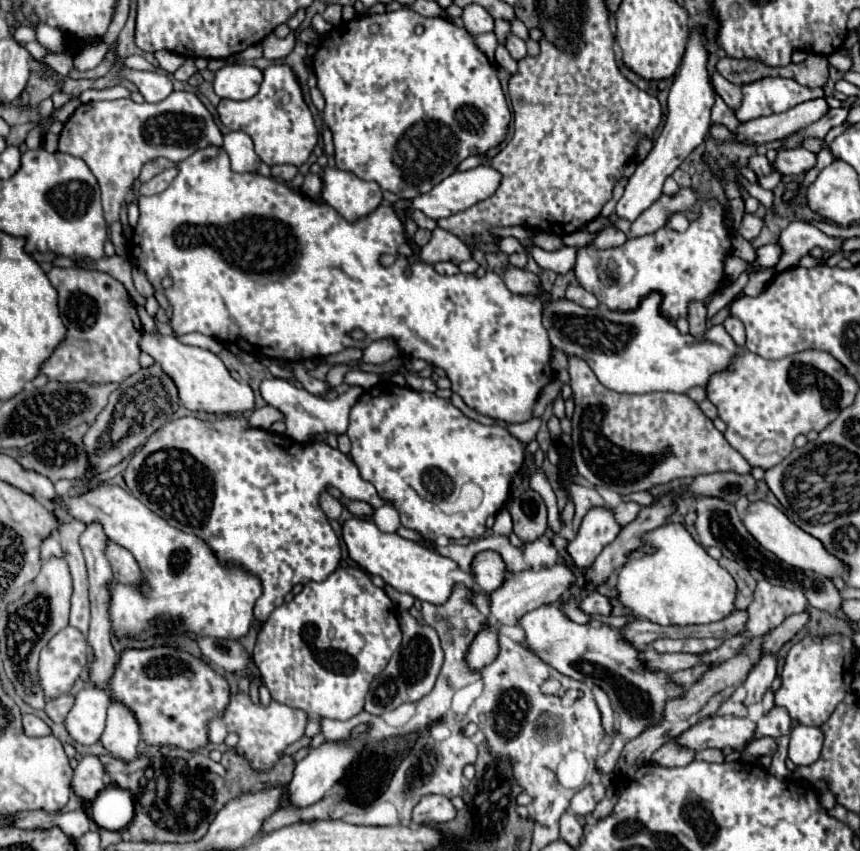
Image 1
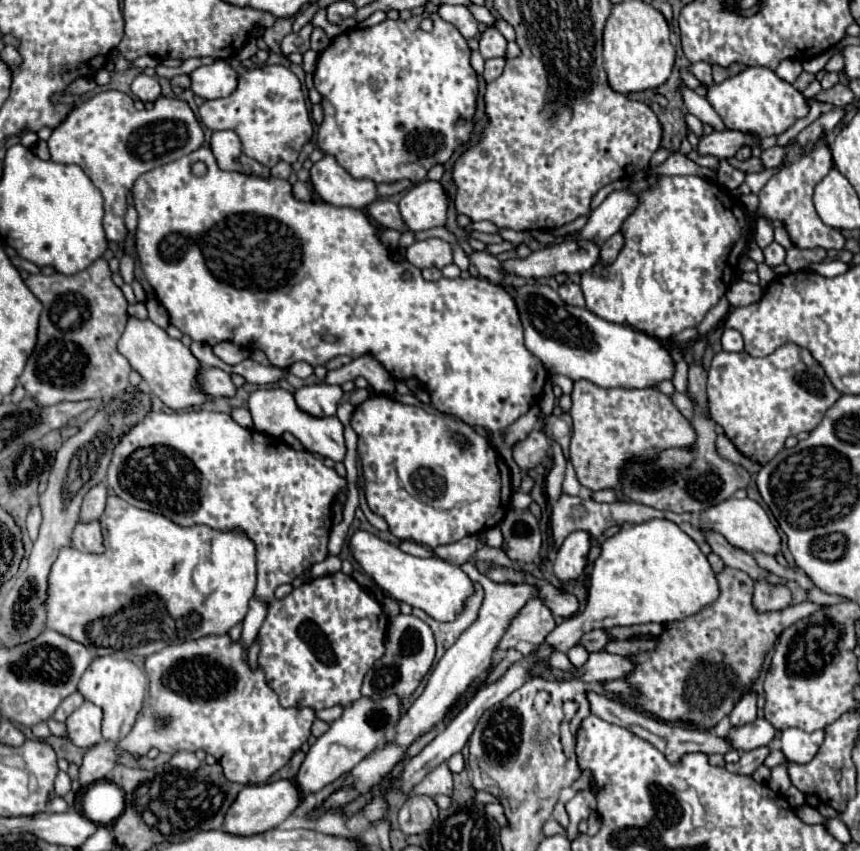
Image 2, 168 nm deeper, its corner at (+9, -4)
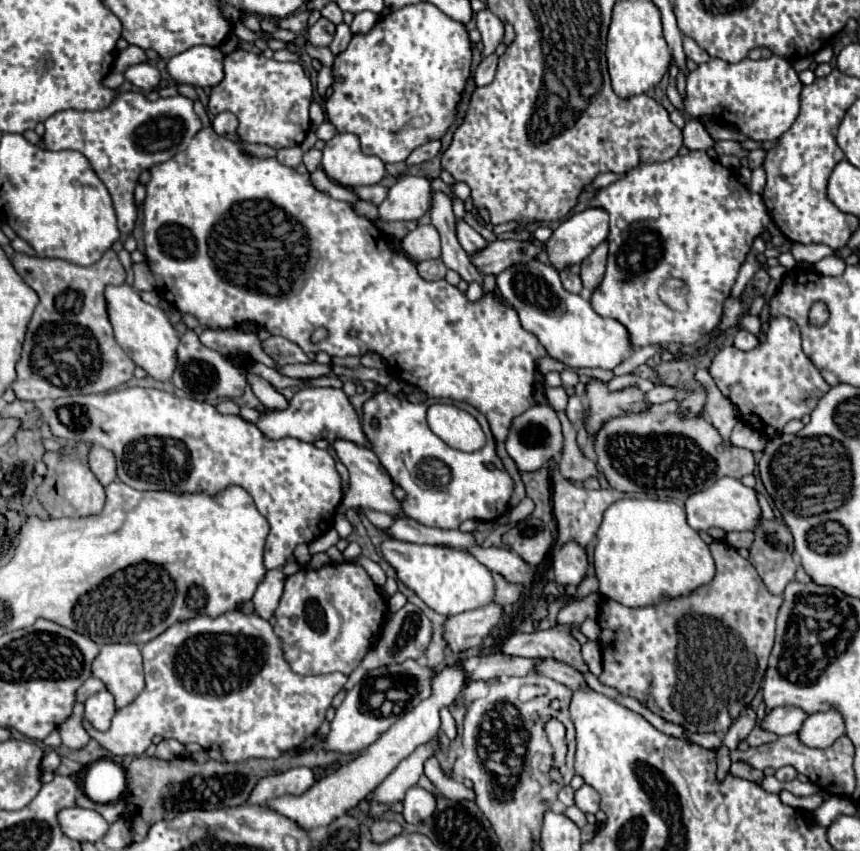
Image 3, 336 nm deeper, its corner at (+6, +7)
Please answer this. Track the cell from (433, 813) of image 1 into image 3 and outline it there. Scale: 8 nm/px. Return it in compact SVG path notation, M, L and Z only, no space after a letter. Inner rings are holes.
M412 787L408 789L406 797L404 797L404 819L408 823L420 823L424 819L428 819L436 809L436 799L430 791L420 789L420 787Z

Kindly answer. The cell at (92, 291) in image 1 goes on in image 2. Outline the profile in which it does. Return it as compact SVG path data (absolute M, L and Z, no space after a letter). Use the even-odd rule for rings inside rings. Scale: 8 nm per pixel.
M99 258L93 262L93 266L85 268L83 272L77 272L73 276L65 274L35 274L27 280L29 290L41 300L43 312L39 320L39 338L33 354L27 360L27 366L19 378L19 382L25 386L27 394L33 396L39 404L51 406L63 400L89 400L89 398L111 398L119 392L123 392L129 386L129 372L131 366L117 352L117 340L121 338L121 332L125 330L125 324L129 320L127 314L127 300L123 292L113 284L111 270L107 266L105 258Z

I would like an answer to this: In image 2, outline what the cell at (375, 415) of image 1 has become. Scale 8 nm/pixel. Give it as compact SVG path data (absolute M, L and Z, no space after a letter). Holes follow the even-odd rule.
M375 394L355 408L349 424L359 434L357 452L362 464L367 504L375 514L385 518L389 532L395 538L437 548L497 526L509 510L513 494L511 470L497 450L485 438L477 436L465 422L449 416L427 414L423 408L401 404L387 394Z

